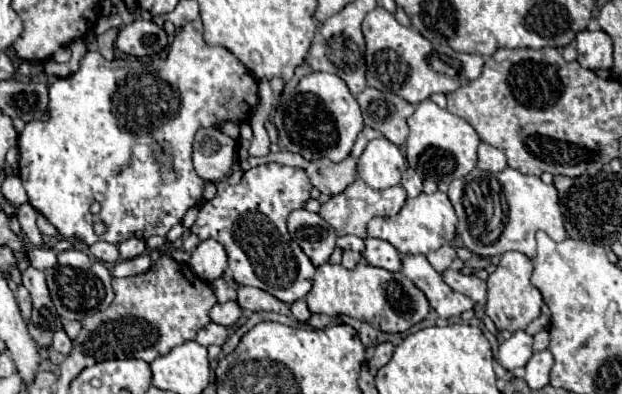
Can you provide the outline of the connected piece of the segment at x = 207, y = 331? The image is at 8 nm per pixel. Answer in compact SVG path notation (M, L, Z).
M209 323L207 327L203 327L197 333L197 341L201 345L205 345L205 347L209 347L209 345L223 345L227 341L227 329L223 325Z

